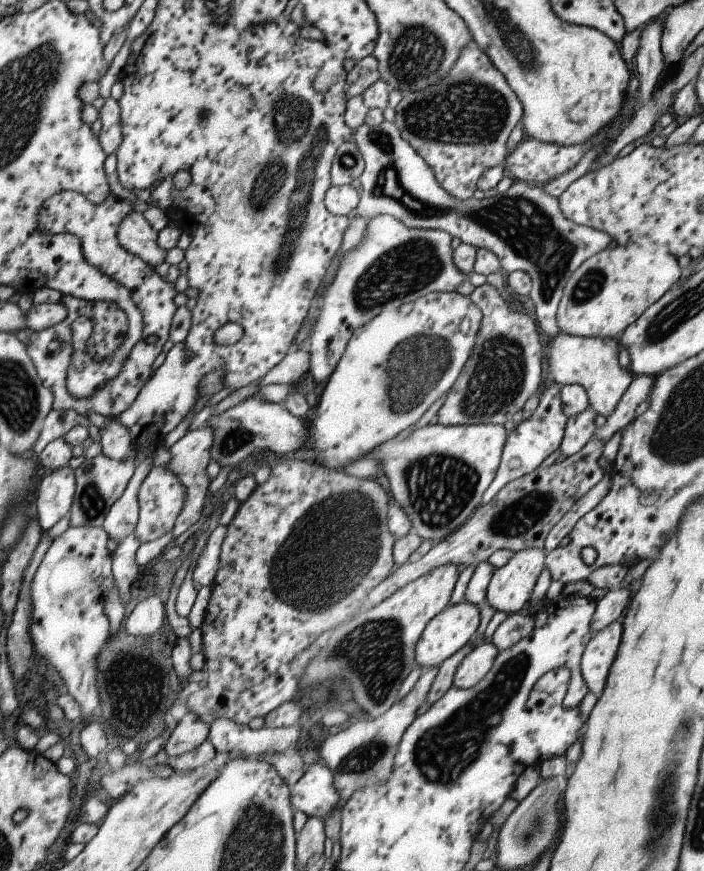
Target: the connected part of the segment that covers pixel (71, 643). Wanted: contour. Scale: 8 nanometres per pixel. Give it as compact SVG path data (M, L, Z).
M68 526L63 534L50 542L30 584L29 634L30 639L33 640L33 650L39 656L47 658L47 662L51 662L53 668L57 668L57 672L63 678L68 695L81 708L81 718L87 718L95 710L95 706L99 704L97 686L95 686L95 674L97 674L95 658L103 648L103 642L107 640L107 617L103 612L103 601L114 585L110 569L110 553L105 547L107 539L107 533L102 526Z

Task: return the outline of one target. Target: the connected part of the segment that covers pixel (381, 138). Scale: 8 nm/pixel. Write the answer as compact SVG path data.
M381 121L377 126L370 127L363 123L354 131L353 140L361 153L364 169L358 176L361 194L358 194L357 206L353 209L353 216L367 219L380 214L388 214L396 218L401 224L411 229L441 229L453 238L459 238L461 243L467 243L476 249L487 249L499 259L502 273L523 271L532 280L532 287L528 292L536 324L543 330L547 339L558 335L556 325L556 308L560 301L563 287L571 273L584 261L598 252L606 249L609 244L609 235L585 225L578 225L560 211L555 197L543 192L541 187L528 186L525 181L511 184L503 193L495 193L490 197L475 199L469 197L458 199L445 192L435 180L431 169L425 164L417 151L401 138L399 129L392 122Z

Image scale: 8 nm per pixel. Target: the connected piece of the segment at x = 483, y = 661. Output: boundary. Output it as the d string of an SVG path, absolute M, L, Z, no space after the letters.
M481 642L475 645L458 664L452 678L452 686L458 689L471 688L487 674L497 653L498 650L491 642Z

